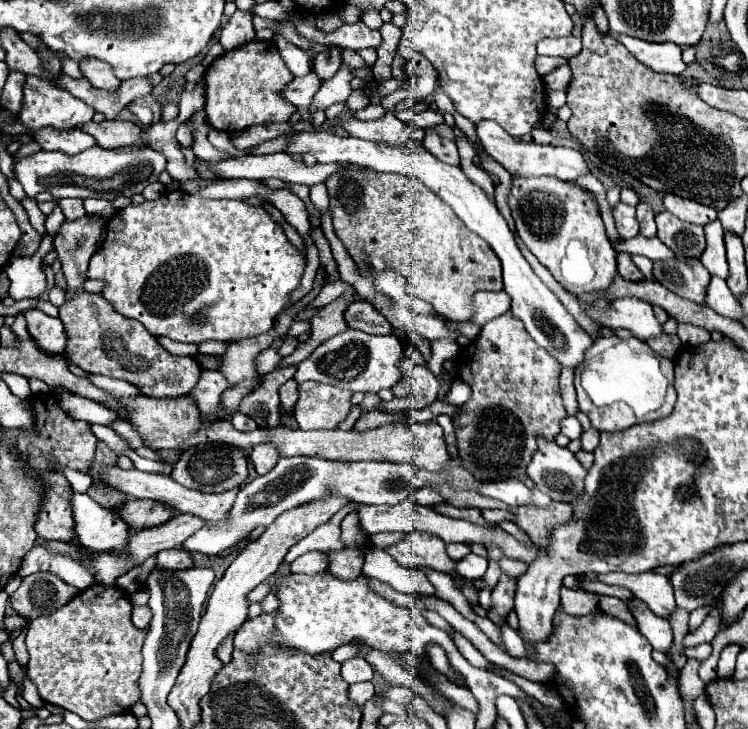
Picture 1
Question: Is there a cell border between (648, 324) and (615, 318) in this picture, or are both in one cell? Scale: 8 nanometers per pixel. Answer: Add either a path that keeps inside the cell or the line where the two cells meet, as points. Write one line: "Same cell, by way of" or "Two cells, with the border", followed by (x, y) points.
Same cell, by way of (632, 319)

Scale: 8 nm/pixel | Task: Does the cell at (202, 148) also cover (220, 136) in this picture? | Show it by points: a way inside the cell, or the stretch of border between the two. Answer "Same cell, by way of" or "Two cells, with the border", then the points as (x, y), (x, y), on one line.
Two cells, with the border (211, 128), (208, 134), (208, 140), (210, 141), (210, 143), (212, 143), (215, 149), (227, 153), (230, 157)

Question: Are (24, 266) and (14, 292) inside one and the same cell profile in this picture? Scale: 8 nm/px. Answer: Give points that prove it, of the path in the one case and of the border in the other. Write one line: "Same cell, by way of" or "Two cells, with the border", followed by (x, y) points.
Same cell, by way of (22, 279)

